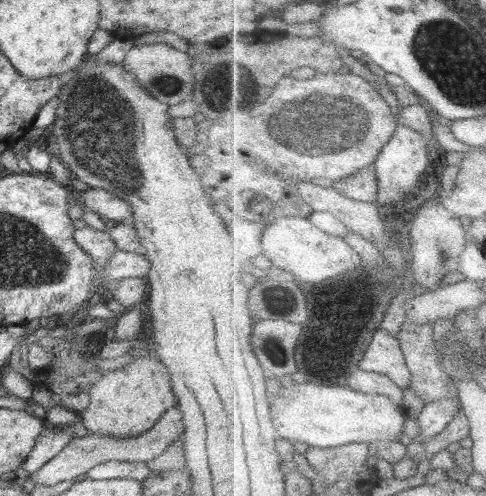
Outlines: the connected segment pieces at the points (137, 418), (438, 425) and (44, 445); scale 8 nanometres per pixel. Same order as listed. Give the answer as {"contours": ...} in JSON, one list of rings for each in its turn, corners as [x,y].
{"contours":[[[[136,357],[122,370],[92,376],[90,404],[78,412],[89,434],[107,434],[118,438],[136,437],[146,432],[169,409],[177,406],[170,374],[154,357]]],[[[445,398],[431,402],[421,412],[418,422],[421,426],[419,437],[423,444],[432,442],[441,432],[454,422],[456,415],[463,410],[464,405],[460,399]]],[[[45,425],[45,429],[37,437],[37,444],[19,467],[30,475],[39,471],[49,460],[66,448],[66,444],[76,436],[72,433],[72,427],[66,426],[55,430],[54,426]]]]}

